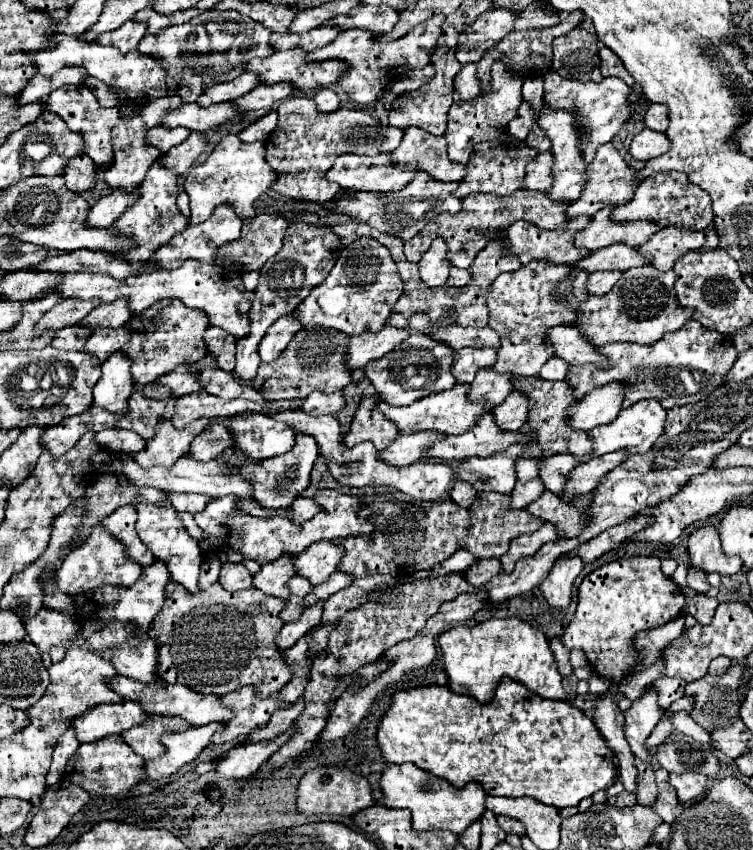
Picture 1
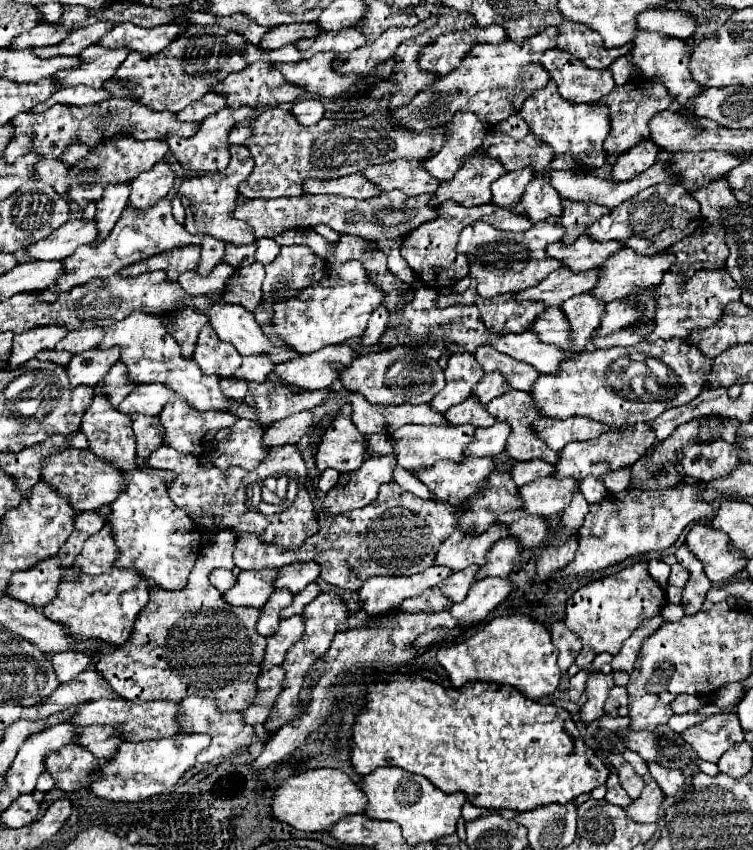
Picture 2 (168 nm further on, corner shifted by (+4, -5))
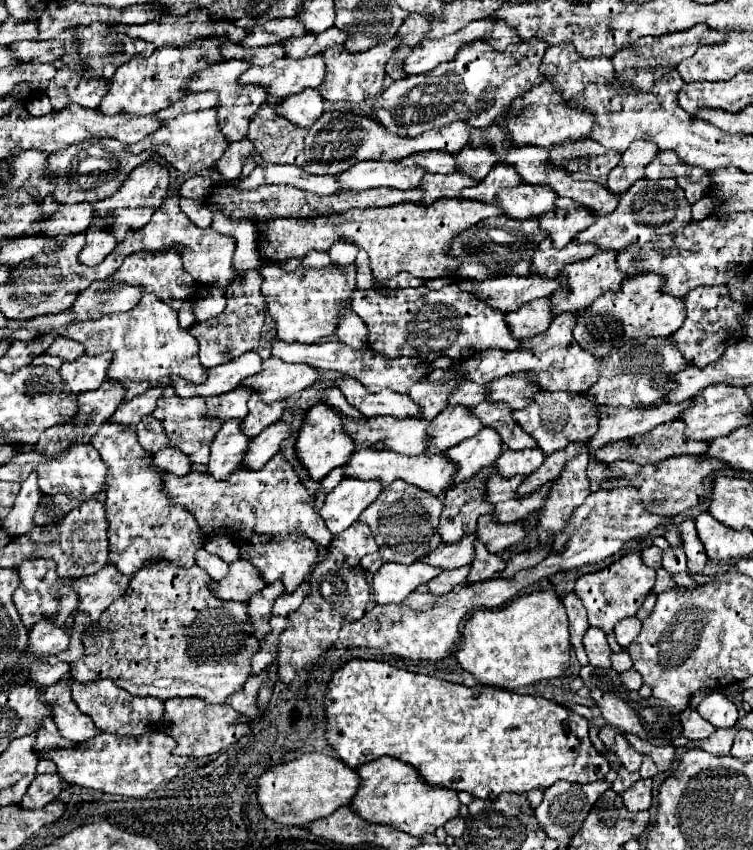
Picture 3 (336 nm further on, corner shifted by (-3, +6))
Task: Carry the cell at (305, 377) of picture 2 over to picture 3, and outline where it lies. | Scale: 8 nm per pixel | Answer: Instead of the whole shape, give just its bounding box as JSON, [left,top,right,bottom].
[240,356,318,404]

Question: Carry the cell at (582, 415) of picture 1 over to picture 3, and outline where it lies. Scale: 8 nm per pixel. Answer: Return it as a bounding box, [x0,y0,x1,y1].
[514,392,596,456]

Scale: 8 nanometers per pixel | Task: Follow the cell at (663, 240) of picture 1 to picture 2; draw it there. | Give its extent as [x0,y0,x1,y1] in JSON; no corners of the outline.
[593,247,675,301]

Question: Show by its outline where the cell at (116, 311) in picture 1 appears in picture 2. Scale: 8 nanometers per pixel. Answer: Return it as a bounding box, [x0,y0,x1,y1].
[55,327,105,353]

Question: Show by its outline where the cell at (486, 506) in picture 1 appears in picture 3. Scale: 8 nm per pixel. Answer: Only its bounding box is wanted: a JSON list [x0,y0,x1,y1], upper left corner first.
[422,534,474,570]

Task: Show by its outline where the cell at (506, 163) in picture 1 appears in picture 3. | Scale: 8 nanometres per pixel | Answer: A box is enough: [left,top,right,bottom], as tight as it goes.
[418,174,478,204]

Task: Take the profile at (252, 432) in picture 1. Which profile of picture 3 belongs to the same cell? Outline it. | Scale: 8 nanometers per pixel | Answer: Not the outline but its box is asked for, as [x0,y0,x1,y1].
[208,422,248,480]

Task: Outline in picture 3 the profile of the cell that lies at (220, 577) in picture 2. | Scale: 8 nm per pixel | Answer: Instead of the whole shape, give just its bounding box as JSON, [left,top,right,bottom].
[196,548,228,580]

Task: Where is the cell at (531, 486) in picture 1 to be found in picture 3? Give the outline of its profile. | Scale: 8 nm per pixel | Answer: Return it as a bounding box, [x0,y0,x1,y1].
[438,478,492,544]

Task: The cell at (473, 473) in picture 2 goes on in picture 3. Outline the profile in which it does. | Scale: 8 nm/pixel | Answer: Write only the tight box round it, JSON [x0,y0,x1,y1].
[344,450,452,496]

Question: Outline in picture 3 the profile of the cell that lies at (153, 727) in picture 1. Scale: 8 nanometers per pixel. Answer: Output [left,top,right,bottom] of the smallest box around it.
[40,678,98,744]

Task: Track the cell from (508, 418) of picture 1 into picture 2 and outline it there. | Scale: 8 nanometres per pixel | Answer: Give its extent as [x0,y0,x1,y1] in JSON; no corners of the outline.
[469,421,511,457]

